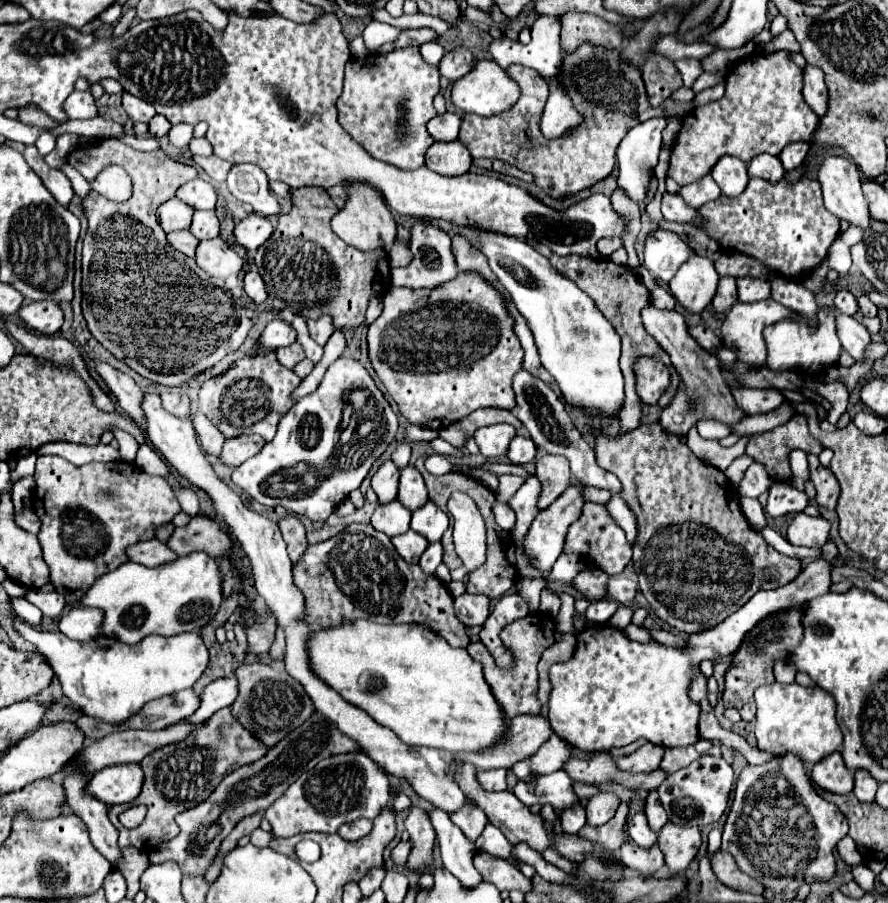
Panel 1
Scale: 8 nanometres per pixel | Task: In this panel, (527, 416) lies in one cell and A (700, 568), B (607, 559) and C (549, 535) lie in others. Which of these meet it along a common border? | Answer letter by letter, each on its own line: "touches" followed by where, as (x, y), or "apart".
A: touches (622, 493)
B: touches (618, 525)
C: touches (579, 482)

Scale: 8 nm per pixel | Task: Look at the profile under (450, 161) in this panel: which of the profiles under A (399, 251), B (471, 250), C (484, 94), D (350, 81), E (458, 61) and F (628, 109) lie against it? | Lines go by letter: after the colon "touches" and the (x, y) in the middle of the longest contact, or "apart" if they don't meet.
A: apart
B: apart
C: apart
D: touches (425, 152)
E: apart
F: touches (466, 147)

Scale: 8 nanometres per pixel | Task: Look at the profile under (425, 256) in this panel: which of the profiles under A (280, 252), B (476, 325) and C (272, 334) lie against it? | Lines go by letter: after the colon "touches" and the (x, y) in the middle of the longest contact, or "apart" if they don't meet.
A: touches (388, 277)
B: touches (424, 287)
C: apart

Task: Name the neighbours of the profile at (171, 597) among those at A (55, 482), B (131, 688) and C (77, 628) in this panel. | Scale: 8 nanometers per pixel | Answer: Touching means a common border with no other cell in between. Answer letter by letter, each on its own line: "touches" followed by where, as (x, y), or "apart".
A: touches (97, 577)
B: touches (146, 636)
C: touches (96, 609)

